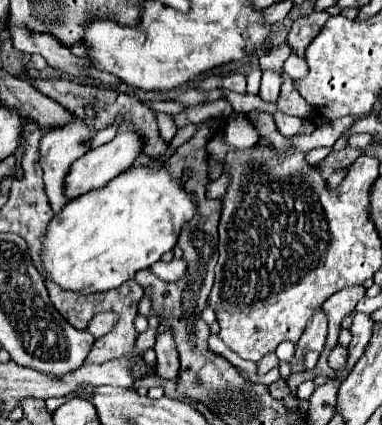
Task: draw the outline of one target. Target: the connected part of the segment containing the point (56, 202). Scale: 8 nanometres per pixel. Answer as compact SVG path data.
M75 119L73 123L65 125L65 127L59 127L59 129L45 133L41 139L41 167L43 167L45 193L49 197L49 205L55 211L55 215L61 213L61 209L69 201L69 197L65 195L65 175L69 173L69 167L91 149L91 137L89 135L93 135L93 129L87 127L85 121Z

